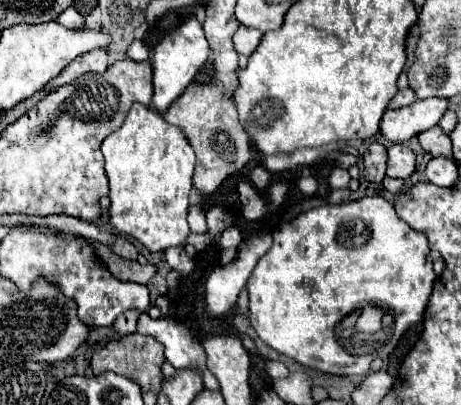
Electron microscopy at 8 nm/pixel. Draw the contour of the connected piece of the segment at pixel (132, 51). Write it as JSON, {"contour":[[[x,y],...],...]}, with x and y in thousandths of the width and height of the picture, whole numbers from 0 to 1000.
{"contour":[[[295,96],[295,101],[282,106],[273,136],[278,136],[278,146],[286,146],[286,151],[312,151],[312,146],[321,146],[321,116],[317,116],[304,96]]]}

